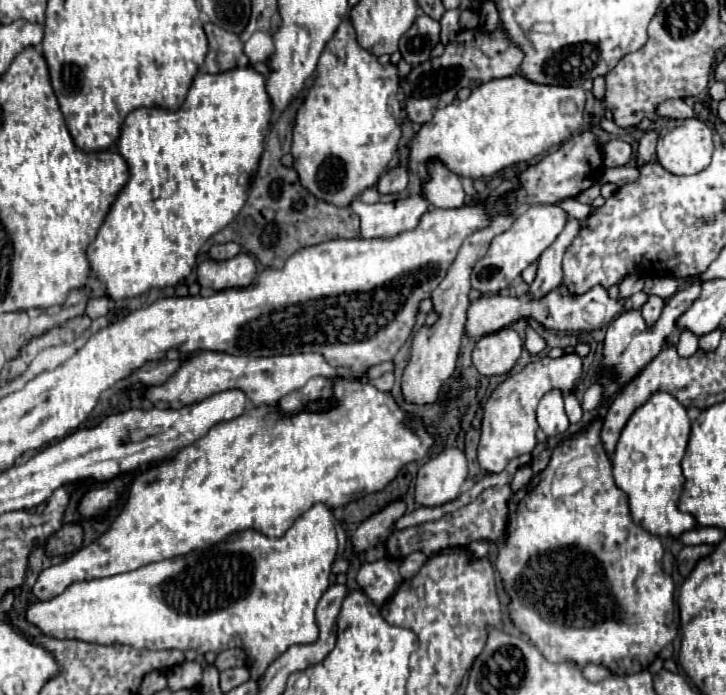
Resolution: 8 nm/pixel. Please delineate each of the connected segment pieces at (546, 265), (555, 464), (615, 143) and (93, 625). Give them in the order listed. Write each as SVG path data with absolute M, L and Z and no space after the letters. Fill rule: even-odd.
M569 219L569 223L565 225L565 229L557 237L557 241L549 249L543 251L543 255L537 261L537 275L535 275L533 283L529 285L531 299L539 301L547 293L555 291L561 285L561 279L563 279L563 269L561 269L563 253L565 253L567 245L571 245L571 241L575 239L575 233L579 233L579 221Z
M597 417L595 421L589 423L589 427L583 433L561 439L559 445L553 449L549 465L541 473L537 473L531 479L531 483L523 489L525 495L517 493L509 499L509 503L507 503L509 519L507 519L507 529L505 529L505 543L503 543L503 547L499 547L499 553L495 559L495 569L499 571L501 581L503 581L503 589L509 597L509 617L511 617L513 625L521 633L525 633L531 639L531 643L549 661L565 661L565 659L577 661L579 669L583 669L587 663L599 663L599 665L609 667L617 675L627 675L627 673L639 673L639 671L647 669L651 665L651 661L657 657L657 653L665 645L669 645L677 635L677 627L673 625L673 609L675 609L675 605L673 605L673 581L669 575L663 573L663 567L661 567L663 545L661 545L659 537L647 533L643 527L639 527L631 521L627 495L613 481L611 459L607 457L607 451L605 451L603 441L601 441L601 425L603 425L603 419ZM583 457L595 459L595 465L593 467L561 467L563 463L573 465L579 459L583 461Z
M611 139L603 145L603 163L605 167L623 167L633 159L633 147L627 141Z
M315 503L281 539L267 537L253 529L231 533L211 549L191 553L189 557L165 559L129 573L73 583L49 601L31 603L25 619L43 635L99 645L123 643L135 649L195 649L201 655L207 651L221 653L225 649L241 647L247 653L251 679L259 679L269 663L283 655L291 645L313 643L319 637L319 629L315 625L315 605L327 591L331 565L345 545L345 527L333 517L333 509L323 503Z

